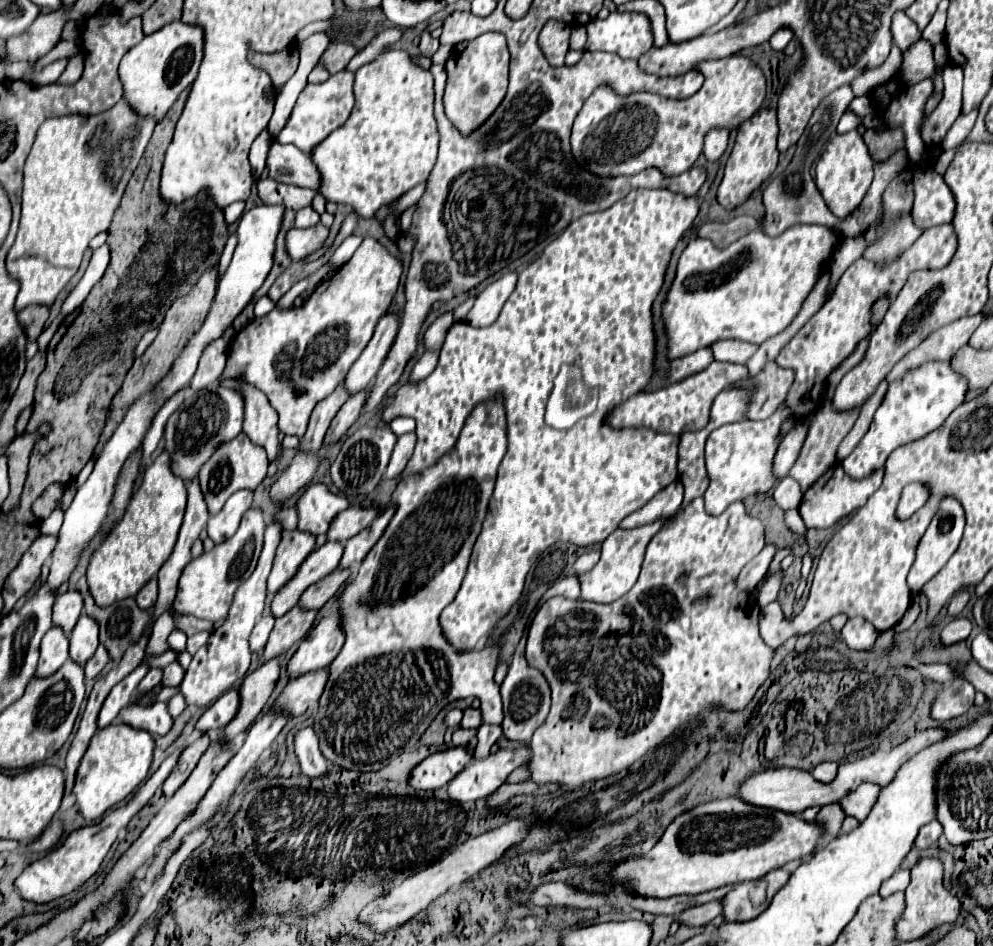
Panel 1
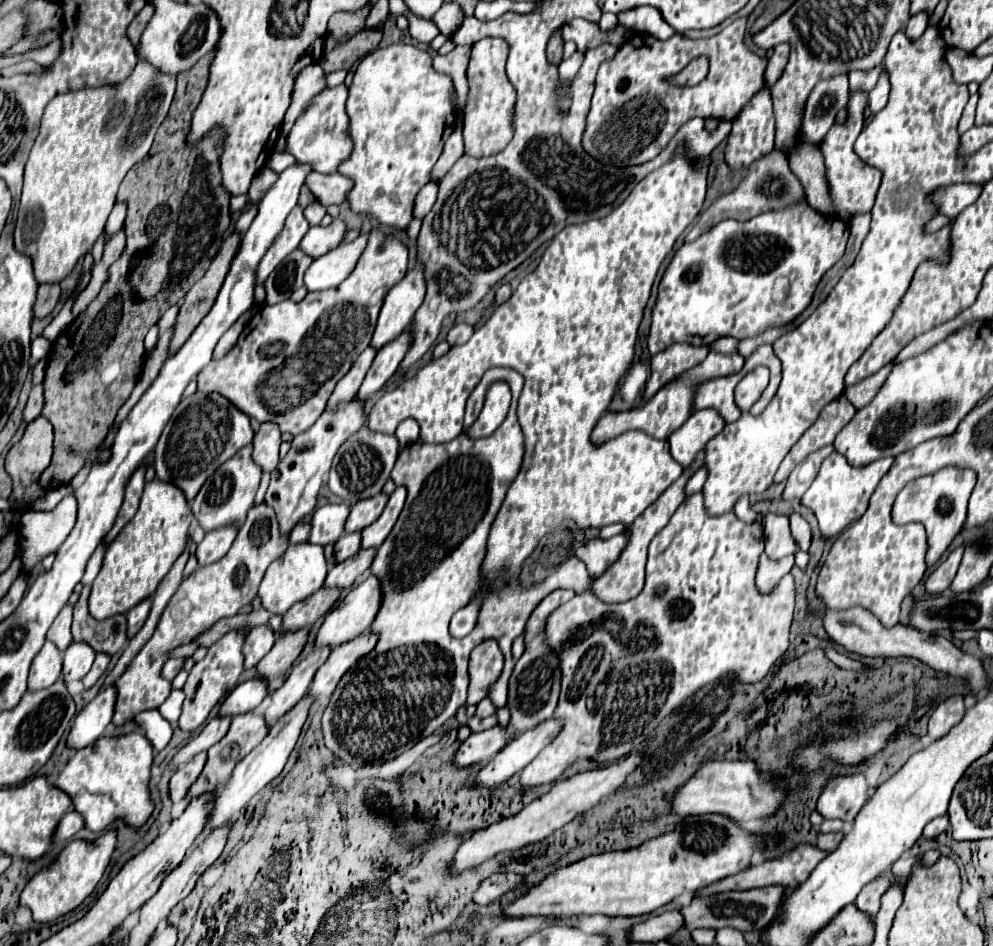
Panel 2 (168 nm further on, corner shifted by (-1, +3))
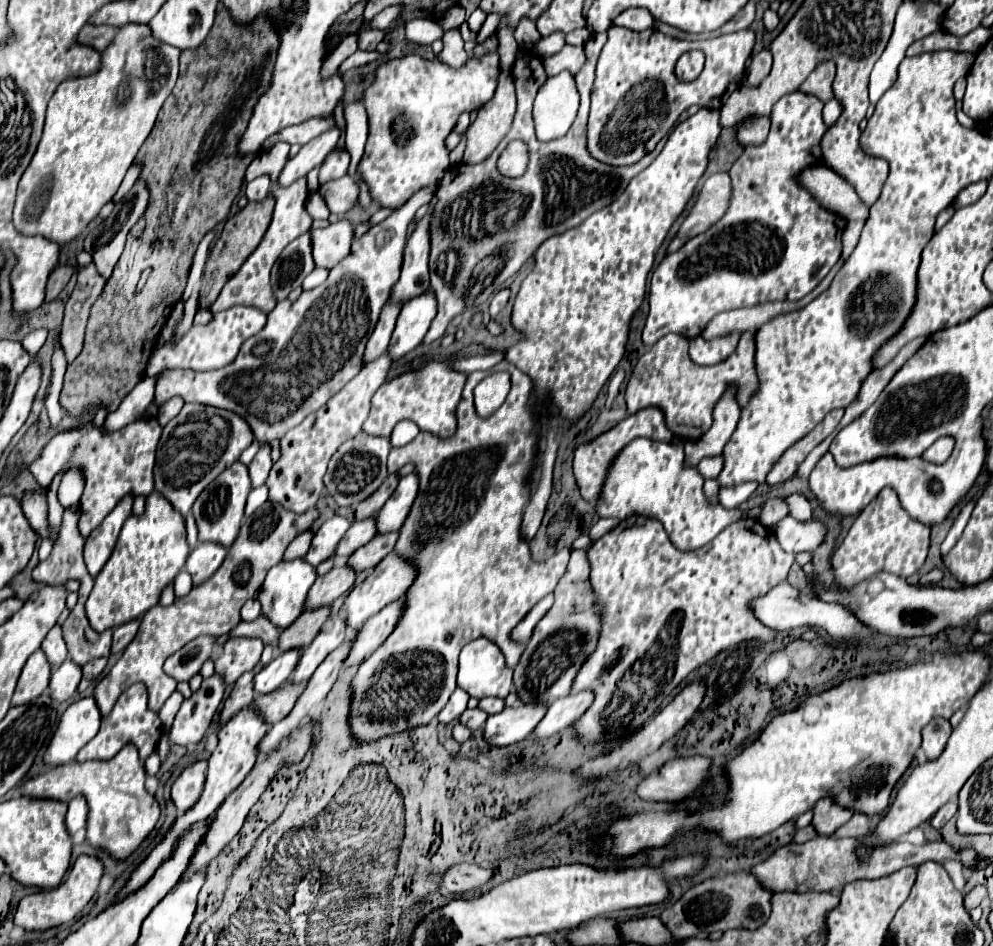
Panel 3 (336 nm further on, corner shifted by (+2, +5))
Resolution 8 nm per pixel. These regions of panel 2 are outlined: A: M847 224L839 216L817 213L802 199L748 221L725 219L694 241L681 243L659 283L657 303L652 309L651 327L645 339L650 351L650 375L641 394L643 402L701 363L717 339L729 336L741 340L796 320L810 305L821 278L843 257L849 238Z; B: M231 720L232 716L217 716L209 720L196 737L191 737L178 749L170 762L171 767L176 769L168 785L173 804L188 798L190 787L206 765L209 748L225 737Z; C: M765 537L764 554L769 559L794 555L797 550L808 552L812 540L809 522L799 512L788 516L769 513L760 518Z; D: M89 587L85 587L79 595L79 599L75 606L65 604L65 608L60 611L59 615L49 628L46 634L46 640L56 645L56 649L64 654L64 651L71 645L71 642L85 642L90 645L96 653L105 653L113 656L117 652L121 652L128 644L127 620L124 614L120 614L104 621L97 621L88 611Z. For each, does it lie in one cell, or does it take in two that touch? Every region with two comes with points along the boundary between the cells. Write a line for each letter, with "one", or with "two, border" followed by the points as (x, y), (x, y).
A: two, border (707, 348), (703, 345), (677, 342), (650, 356)
B: two, border (207, 752), (201, 751), (195, 754), (176, 769)
C: two, border (788, 516), (792, 537), (798, 549)
D: two, border (74, 607), (72, 609), (70, 625), (72, 641)

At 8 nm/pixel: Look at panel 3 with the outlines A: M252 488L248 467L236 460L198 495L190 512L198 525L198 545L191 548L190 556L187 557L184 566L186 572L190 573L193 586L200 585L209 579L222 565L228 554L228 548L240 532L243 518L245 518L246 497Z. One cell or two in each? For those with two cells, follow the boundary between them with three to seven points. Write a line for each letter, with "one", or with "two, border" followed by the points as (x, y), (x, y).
A: two, border (198, 542), (218, 542), (227, 548)

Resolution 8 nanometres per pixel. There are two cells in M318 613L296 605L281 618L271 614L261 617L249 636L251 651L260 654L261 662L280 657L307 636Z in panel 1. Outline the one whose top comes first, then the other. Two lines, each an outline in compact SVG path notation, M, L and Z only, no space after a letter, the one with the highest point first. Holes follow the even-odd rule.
M296 605L287 614L277 618L264 649L260 653L261 662L280 657L294 644L303 640L313 627L318 613L316 610L303 610Z
M268 614L268 616L263 616L261 620L256 622L249 636L249 647L253 653L260 654L261 651L263 651L276 620L277 618L275 618L274 615Z

